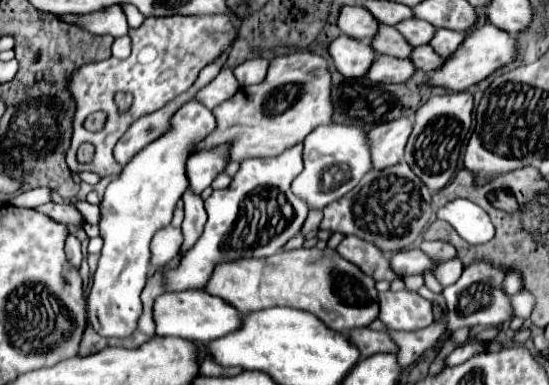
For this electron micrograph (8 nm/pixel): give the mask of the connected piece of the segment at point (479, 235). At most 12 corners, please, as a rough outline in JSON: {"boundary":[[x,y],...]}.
{"boundary":[[456,198],[438,208],[466,242],[494,236],[490,216],[474,202]]}

